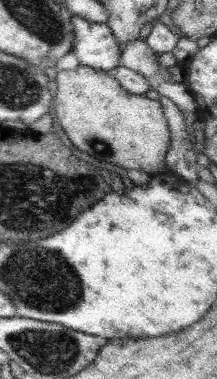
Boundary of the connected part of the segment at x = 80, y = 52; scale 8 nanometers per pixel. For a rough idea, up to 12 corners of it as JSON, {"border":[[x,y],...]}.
{"border":[[71,16],[79,66],[116,68],[120,47],[105,24]]}

